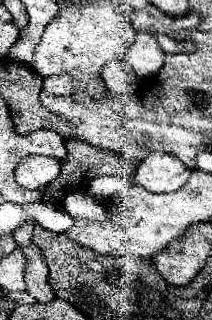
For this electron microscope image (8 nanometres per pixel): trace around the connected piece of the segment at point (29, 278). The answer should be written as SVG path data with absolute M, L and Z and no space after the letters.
M37 247L25 249L26 268L24 281L27 291L40 303L47 304L53 300L54 293L48 283L49 269Z

